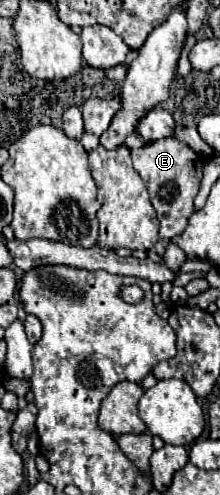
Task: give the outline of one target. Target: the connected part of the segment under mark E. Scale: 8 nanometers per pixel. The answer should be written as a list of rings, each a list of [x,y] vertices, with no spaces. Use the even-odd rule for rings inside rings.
[[[165,137],[159,141],[147,143],[139,149],[133,149],[131,157],[133,157],[133,165],[139,171],[141,179],[147,181],[151,203],[161,221],[159,235],[165,239],[181,235],[187,227],[189,215],[193,213],[193,199],[197,195],[199,181],[201,181],[203,157],[197,155],[187,143],[175,137]]]

